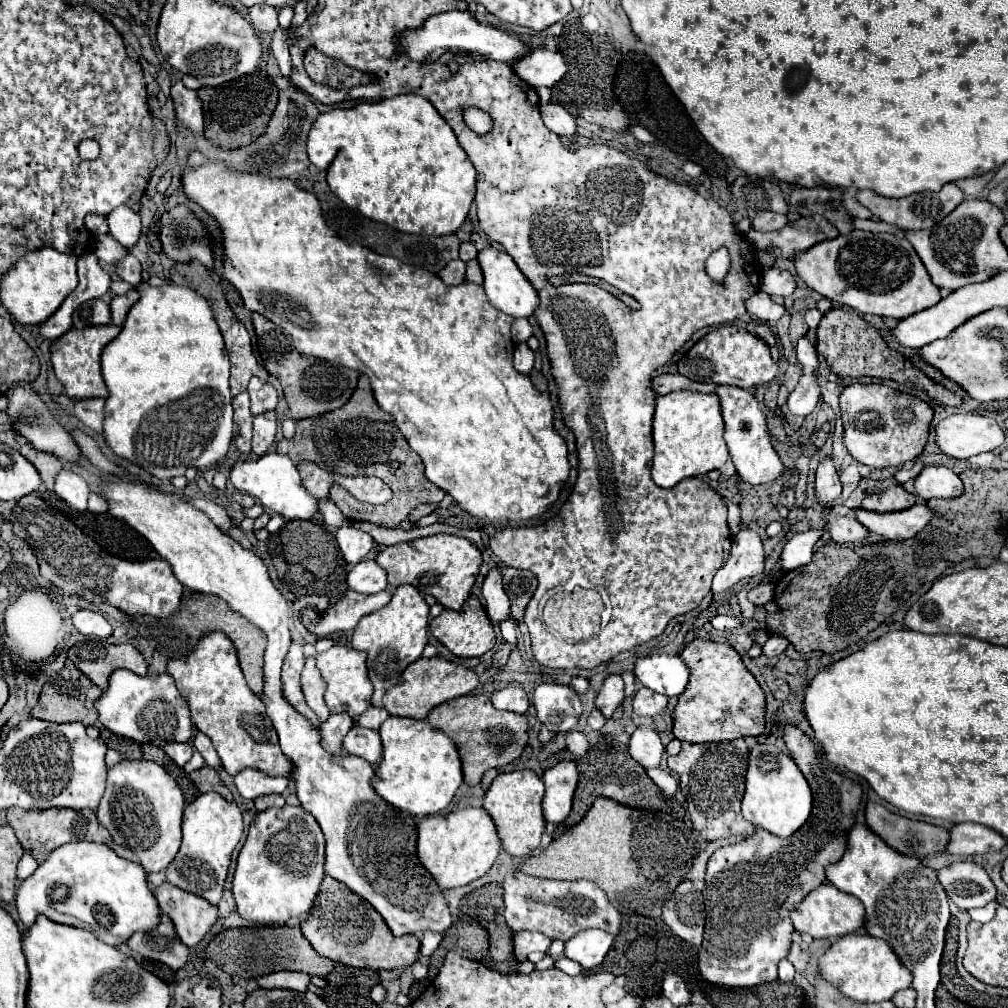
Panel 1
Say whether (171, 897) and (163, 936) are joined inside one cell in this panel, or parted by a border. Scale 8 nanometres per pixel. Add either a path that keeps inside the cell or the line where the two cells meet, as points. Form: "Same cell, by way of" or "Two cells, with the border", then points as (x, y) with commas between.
Two cells, with the border (161, 913), (168, 914), (173, 919), (176, 933), (182, 940), (182, 943), (193, 948)

